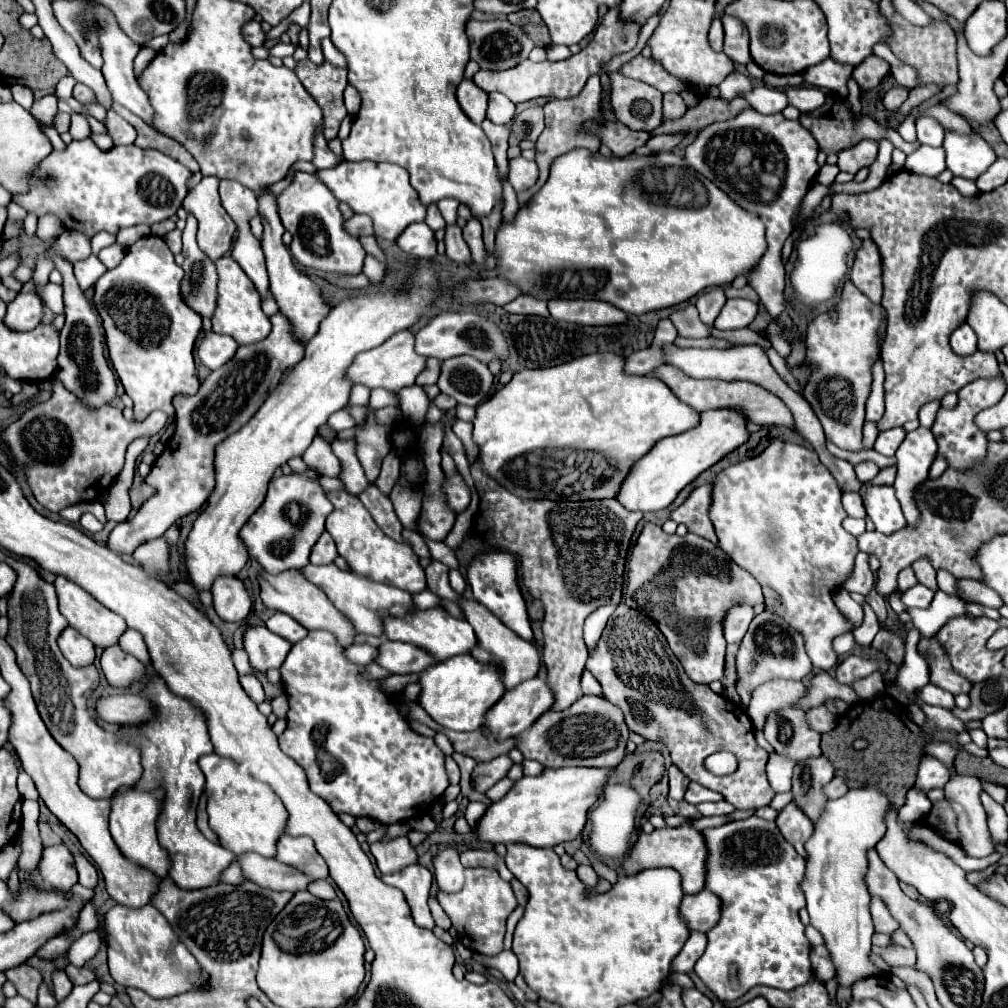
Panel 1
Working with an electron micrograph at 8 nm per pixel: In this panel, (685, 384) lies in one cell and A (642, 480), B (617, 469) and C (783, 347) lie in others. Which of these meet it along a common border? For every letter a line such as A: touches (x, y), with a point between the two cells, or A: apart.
A: touches (728, 407)
B: touches (675, 393)
C: apart

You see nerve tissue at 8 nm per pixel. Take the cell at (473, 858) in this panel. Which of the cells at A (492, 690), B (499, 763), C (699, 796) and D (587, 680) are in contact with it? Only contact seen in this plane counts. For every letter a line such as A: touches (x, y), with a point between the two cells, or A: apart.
A: apart
B: apart
C: apart
D: apart

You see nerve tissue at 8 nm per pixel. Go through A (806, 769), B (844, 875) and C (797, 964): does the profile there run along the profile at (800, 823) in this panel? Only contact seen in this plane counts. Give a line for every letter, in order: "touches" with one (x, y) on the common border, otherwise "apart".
A: touches (803, 811)
B: touches (807, 839)
C: touches (788, 840)

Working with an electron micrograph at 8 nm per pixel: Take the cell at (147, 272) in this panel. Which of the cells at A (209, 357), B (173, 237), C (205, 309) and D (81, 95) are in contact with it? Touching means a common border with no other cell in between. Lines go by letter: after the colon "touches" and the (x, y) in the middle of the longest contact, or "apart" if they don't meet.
A: touches (195, 347)
B: touches (168, 246)
C: touches (183, 299)
D: apart

